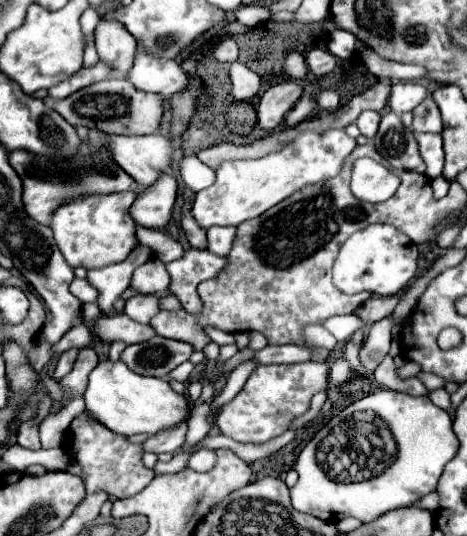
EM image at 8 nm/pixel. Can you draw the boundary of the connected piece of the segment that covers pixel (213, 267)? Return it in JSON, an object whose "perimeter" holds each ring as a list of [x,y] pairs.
{"perimeter":[[[189,248],[183,258],[169,264],[169,294],[173,294],[187,312],[199,312],[201,300],[197,296],[197,286],[203,280],[215,278],[227,266],[227,258],[215,256],[205,250]]]}

